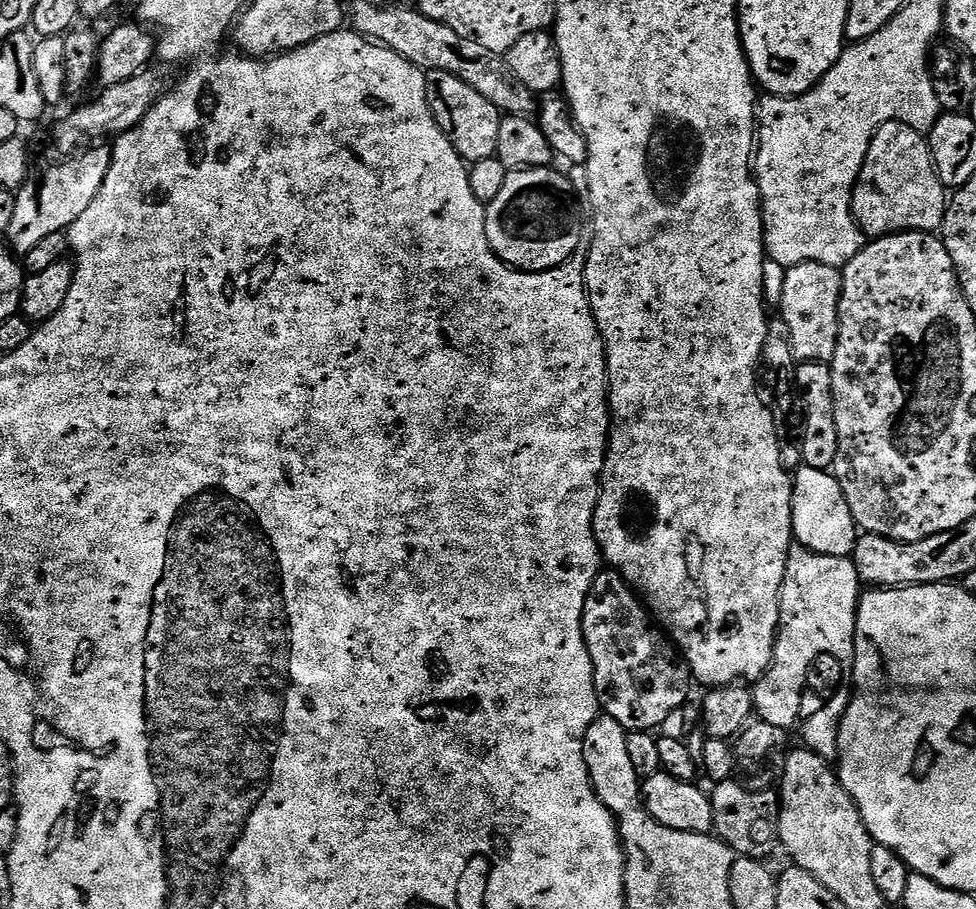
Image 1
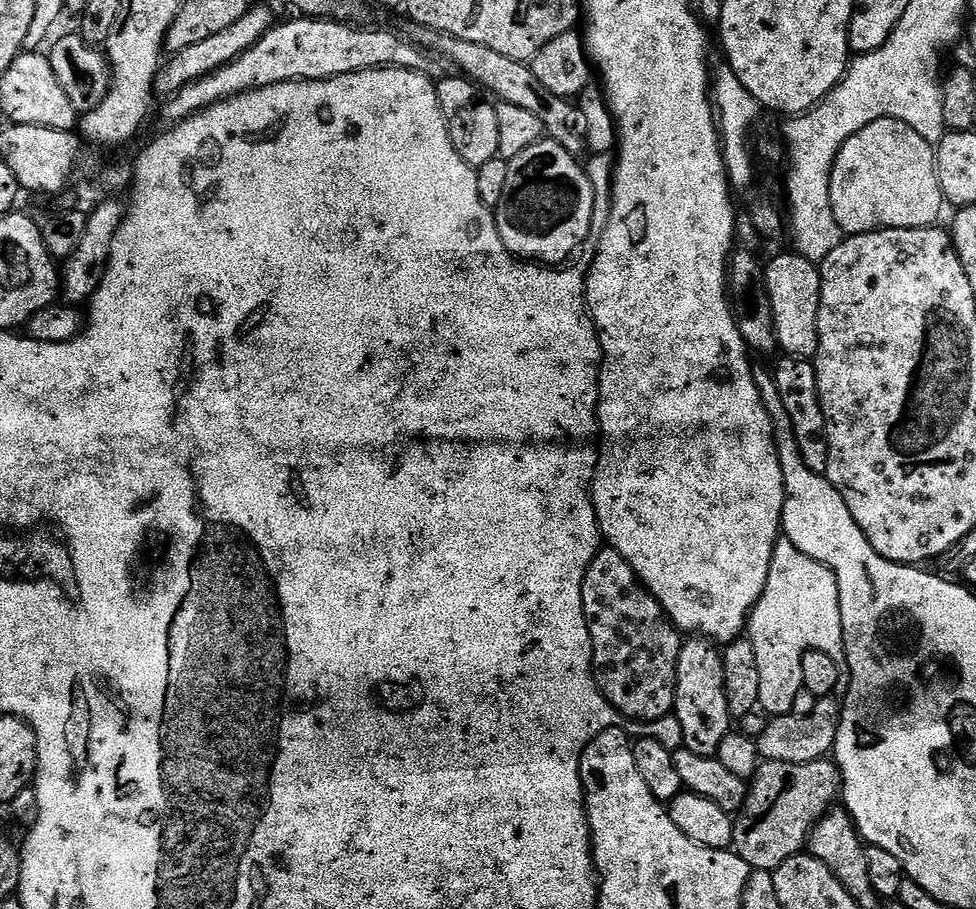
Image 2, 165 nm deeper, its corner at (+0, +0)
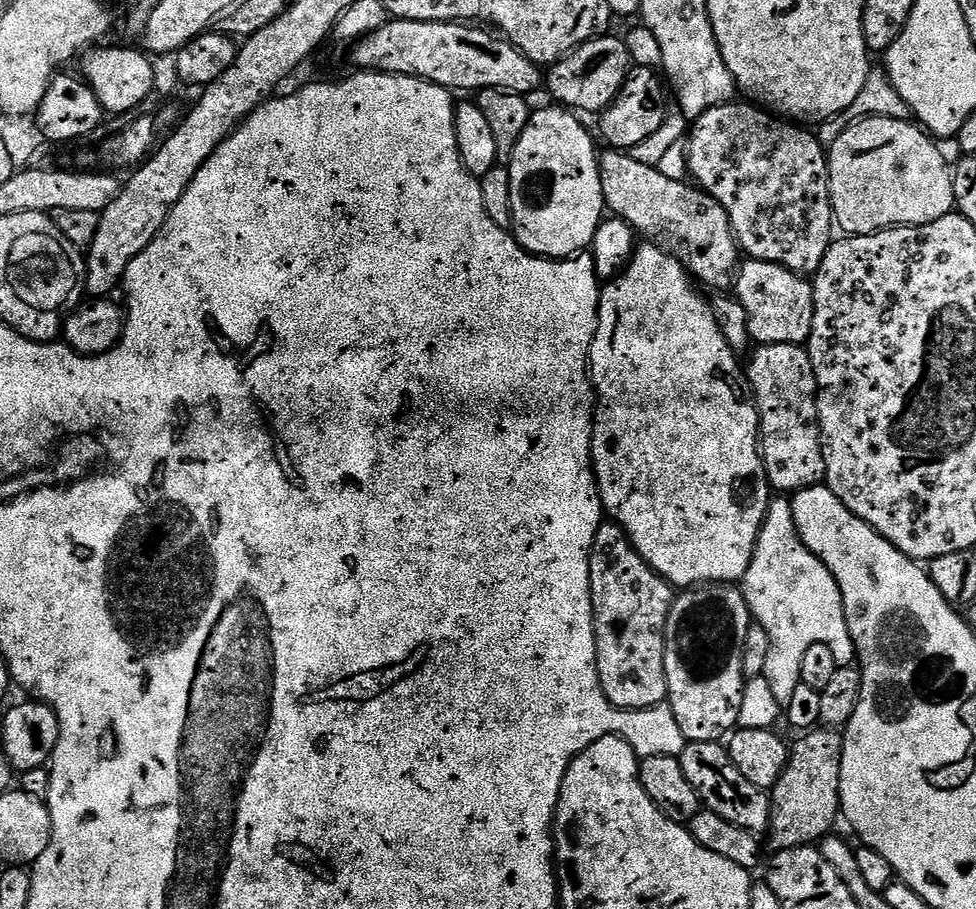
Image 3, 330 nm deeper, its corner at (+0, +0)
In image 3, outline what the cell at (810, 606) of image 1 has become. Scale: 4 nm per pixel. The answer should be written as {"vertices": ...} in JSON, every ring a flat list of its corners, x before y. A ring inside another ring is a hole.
{"vertices":[[776,499,769,503,768,513,764,515,758,542,742,581,742,591,753,621,762,625,768,635,764,680,770,684,770,691,779,704,787,706,800,685,802,657,810,646,830,646,837,668,851,668,857,658,834,574,830,574,828,567,802,542,794,522,791,499]]}

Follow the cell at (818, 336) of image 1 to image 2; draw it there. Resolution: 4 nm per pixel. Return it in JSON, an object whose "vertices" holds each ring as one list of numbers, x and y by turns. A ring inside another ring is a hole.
{"vertices":[[787,250,767,261,764,277,770,306,774,310,776,342,792,358,812,358,818,350,818,310,820,309,820,269,813,261]]}

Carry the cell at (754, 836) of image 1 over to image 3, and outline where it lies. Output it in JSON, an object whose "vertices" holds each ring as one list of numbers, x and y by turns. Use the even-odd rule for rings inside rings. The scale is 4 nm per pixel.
{"vertices":[[821,727,819,730,808,730,803,733,804,736,795,745,791,745,788,754,788,765,784,767,784,773,778,778,778,782,773,788,770,789,770,799,772,801,772,813,770,814,770,822,768,823,768,831,766,833,766,839,773,844,773,849,776,852,785,852,791,848,807,848,815,845,817,842,824,839,825,836,829,835,833,831,832,828,836,824,836,816,841,815,840,811,840,767,842,766,842,754,844,753,844,737,837,729]]}

